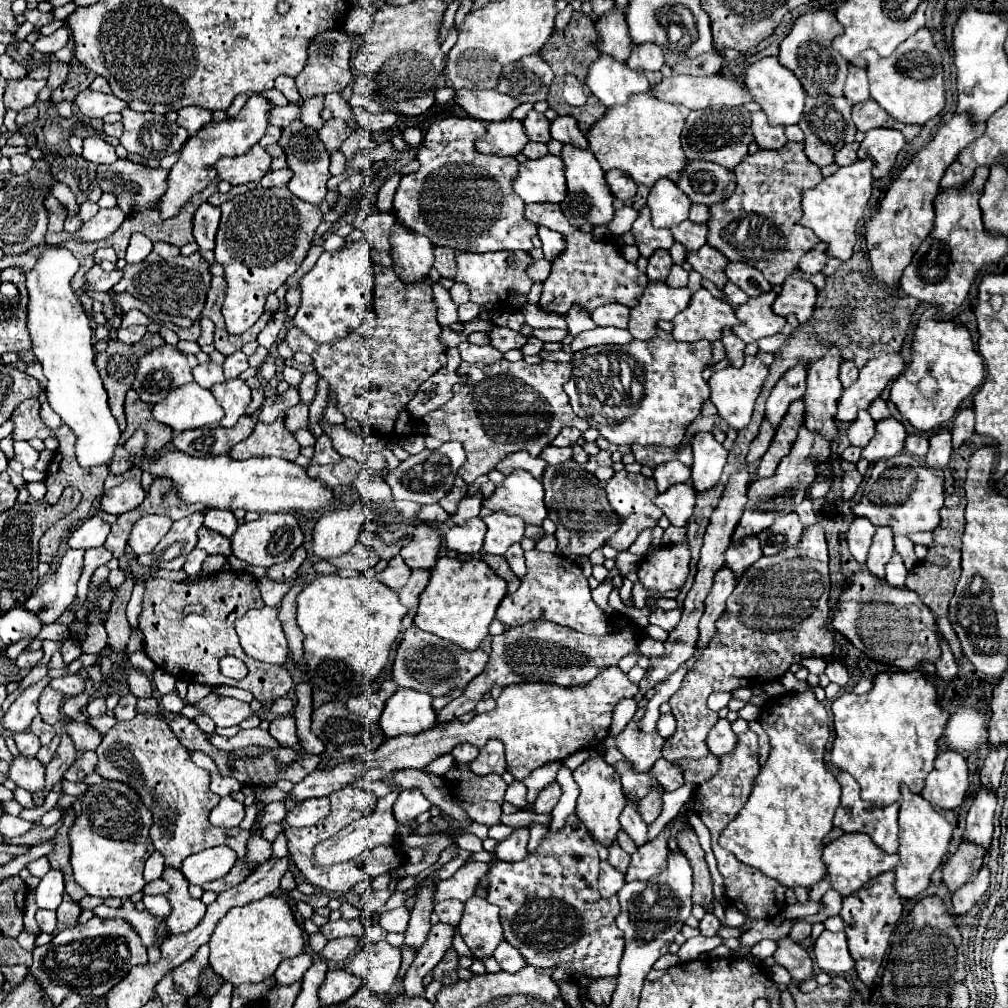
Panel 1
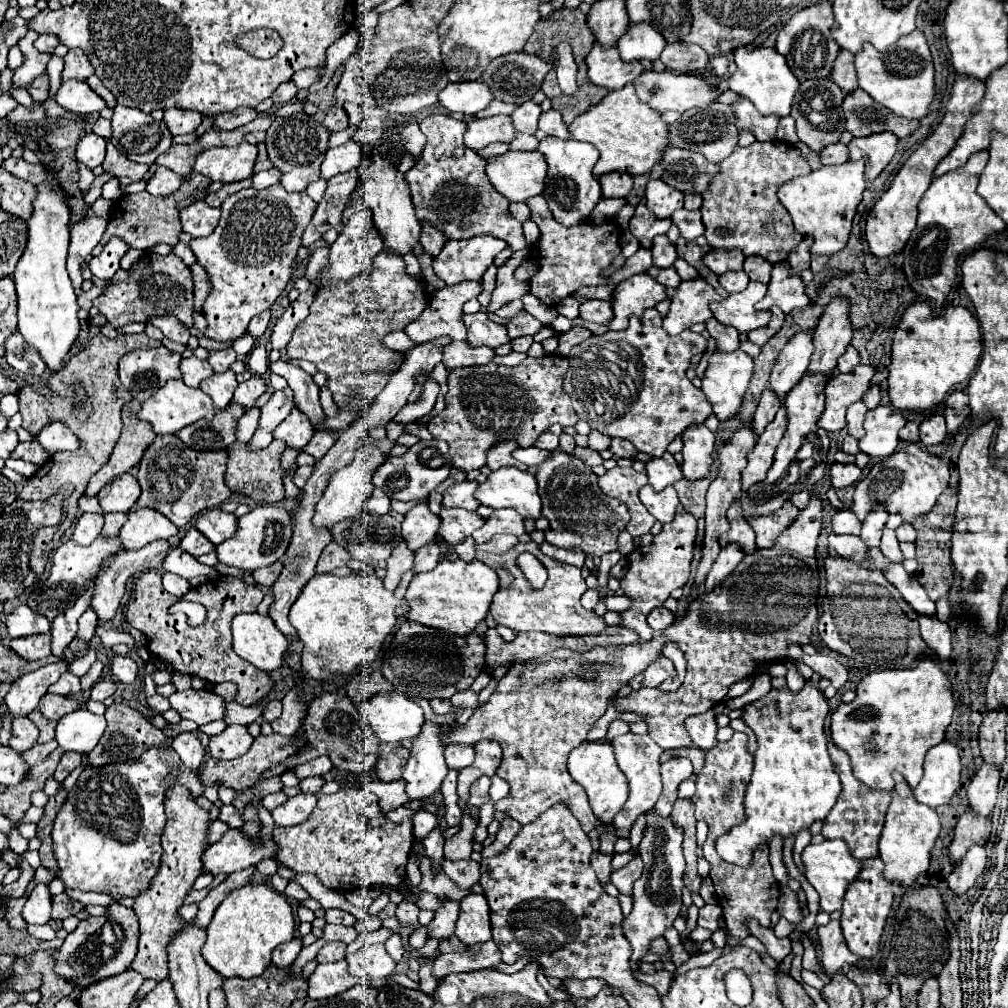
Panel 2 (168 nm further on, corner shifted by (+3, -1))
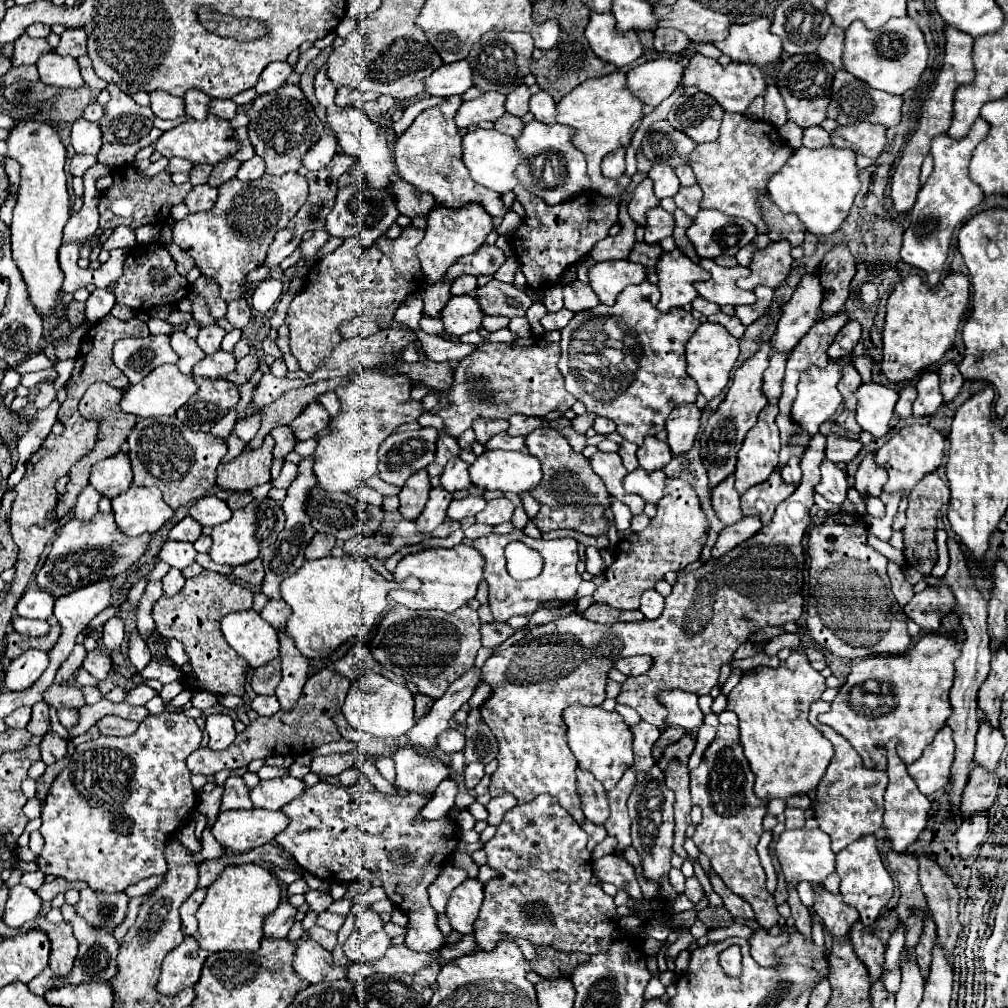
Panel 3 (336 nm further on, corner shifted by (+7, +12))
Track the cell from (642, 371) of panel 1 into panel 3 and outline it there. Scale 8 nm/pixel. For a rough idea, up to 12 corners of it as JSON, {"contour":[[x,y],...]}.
{"contour":[[658,286],[561,329],[559,371],[635,445],[699,393]]}

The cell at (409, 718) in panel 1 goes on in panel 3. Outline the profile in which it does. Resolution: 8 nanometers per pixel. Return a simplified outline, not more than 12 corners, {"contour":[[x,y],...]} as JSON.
{"contour":[[365,671],[341,705],[351,727],[401,737],[415,725],[413,693]]}

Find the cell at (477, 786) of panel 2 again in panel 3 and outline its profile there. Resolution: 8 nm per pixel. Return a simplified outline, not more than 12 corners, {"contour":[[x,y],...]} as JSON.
{"contour":[[481,763],[465,767],[465,787],[471,791],[483,779]]}

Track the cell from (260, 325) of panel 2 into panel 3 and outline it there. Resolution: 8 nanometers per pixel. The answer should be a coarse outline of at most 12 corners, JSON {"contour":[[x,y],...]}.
{"contour":[[245,299],[227,301],[227,321],[243,329],[251,319]]}

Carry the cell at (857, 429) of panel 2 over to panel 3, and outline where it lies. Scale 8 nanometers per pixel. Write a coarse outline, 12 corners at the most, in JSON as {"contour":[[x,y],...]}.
{"contour":[[853,365],[843,367],[839,391],[847,409],[855,409],[861,375]]}

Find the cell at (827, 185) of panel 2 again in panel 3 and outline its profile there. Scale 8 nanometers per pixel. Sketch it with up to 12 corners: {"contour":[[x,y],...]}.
{"contour":[[797,149],[767,185],[813,235],[837,231],[859,177],[853,149]]}

